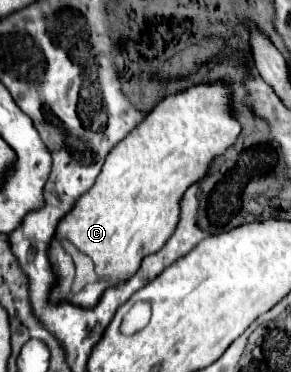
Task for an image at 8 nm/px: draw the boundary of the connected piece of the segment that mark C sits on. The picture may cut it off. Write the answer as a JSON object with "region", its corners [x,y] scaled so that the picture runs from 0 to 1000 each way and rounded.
{"region":[[[715,215],[591,258],[570,258],[557,274],[543,274],[522,301],[481,328],[481,339],[467,339],[426,376],[412,376],[385,398],[323,500],[261,543],[247,575],[234,575],[220,597],[206,597],[192,640],[172,661],[172,699],[199,737],[199,769],[179,785],[179,801],[199,806],[220,790],[241,790],[254,758],[254,704],[247,688],[213,667],[213,645],[241,645],[282,683],[302,683],[330,710],[337,753],[323,763],[296,763],[268,790],[254,790],[254,817],[309,828],[337,817],[351,785],[371,769],[399,769],[426,758],[426,747],[447,747],[474,726],[495,688],[543,677],[577,651],[619,591],[619,538],[632,516],[646,511],[646,500],[715,468],[722,441],[742,425],[770,419],[770,409],[818,376],[825,355],[832,333],[804,312],[797,237],[777,215]]]}

